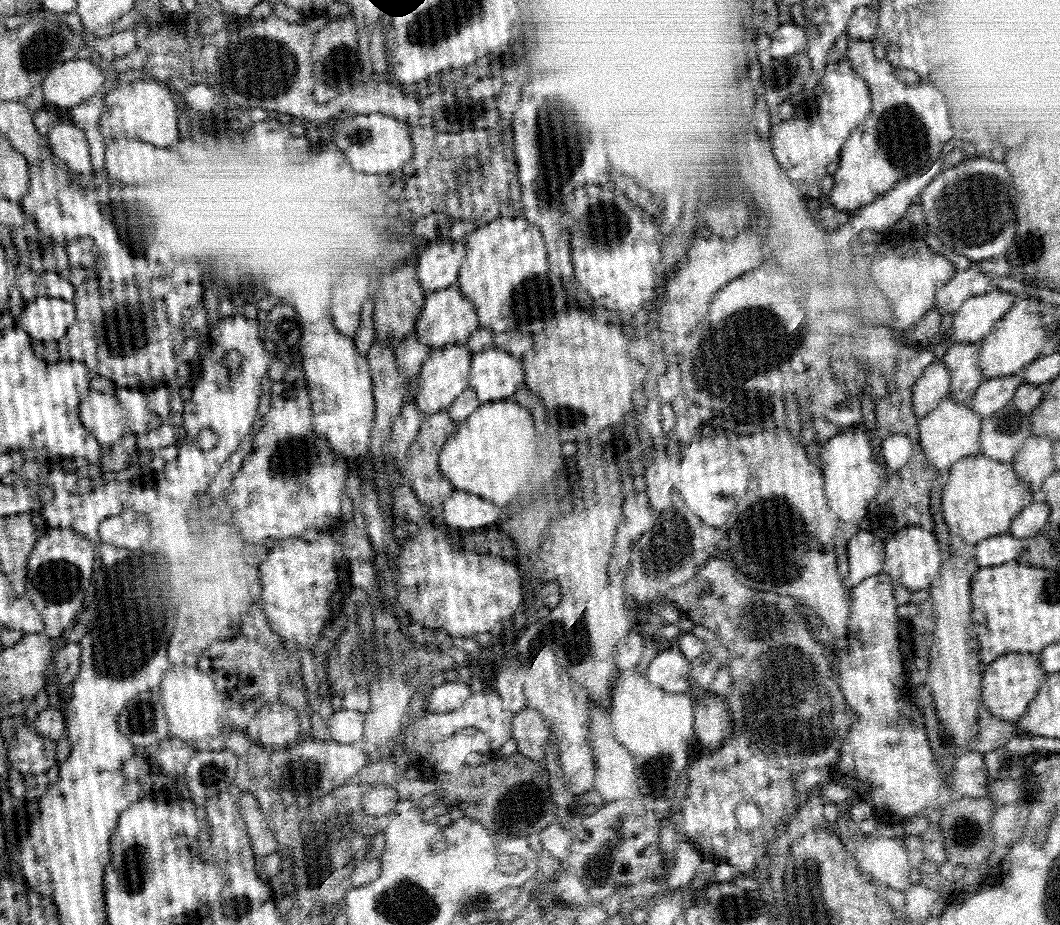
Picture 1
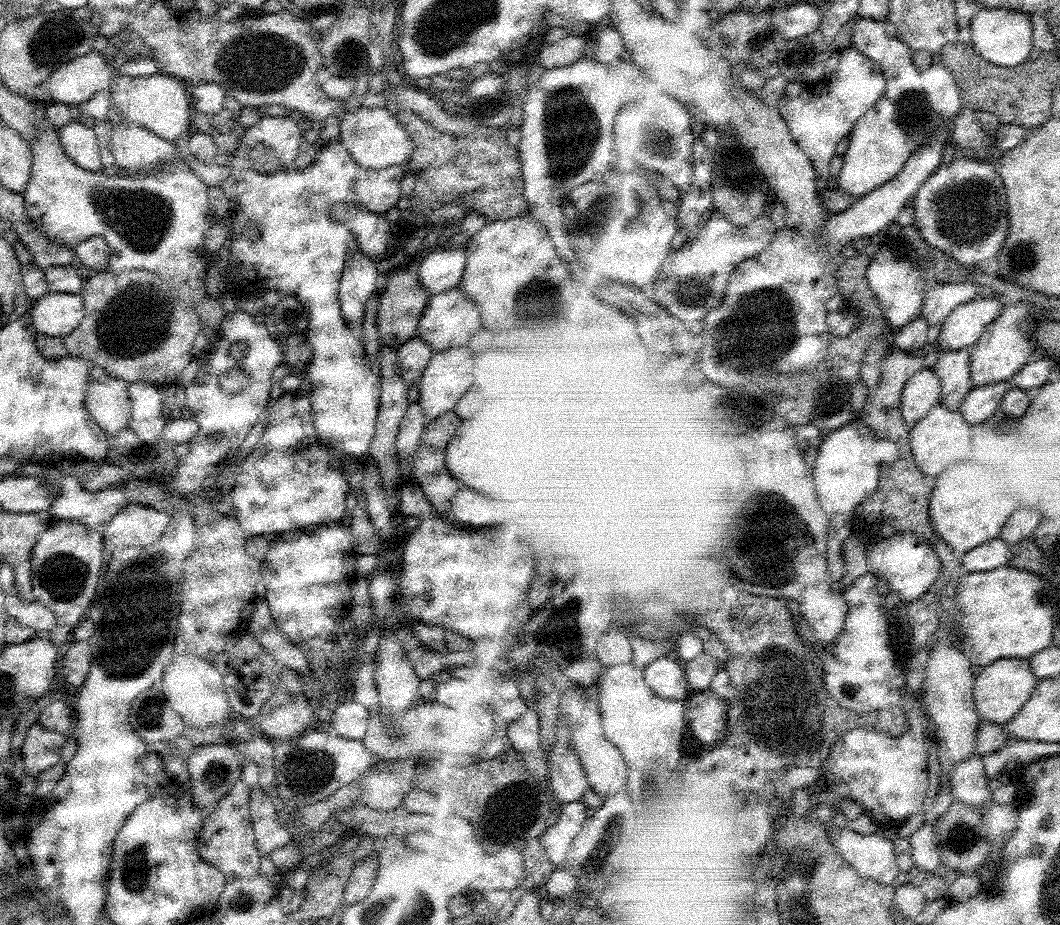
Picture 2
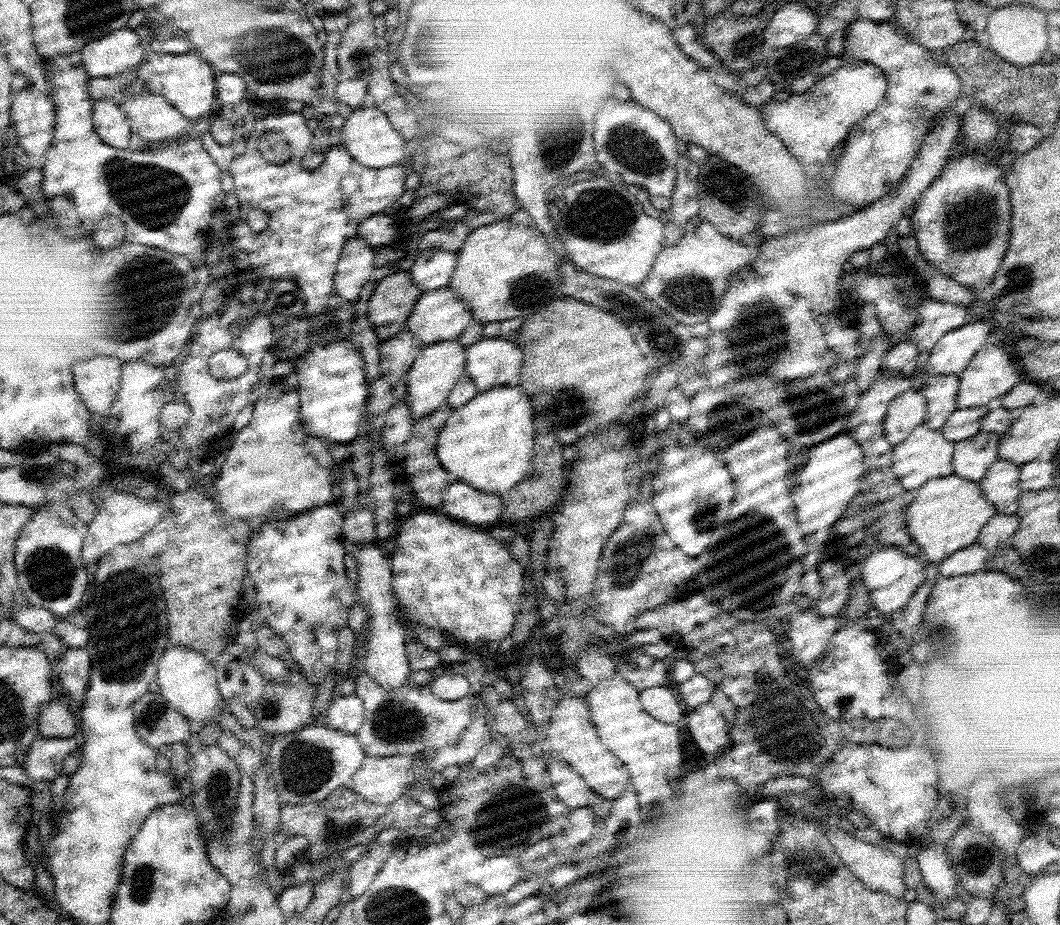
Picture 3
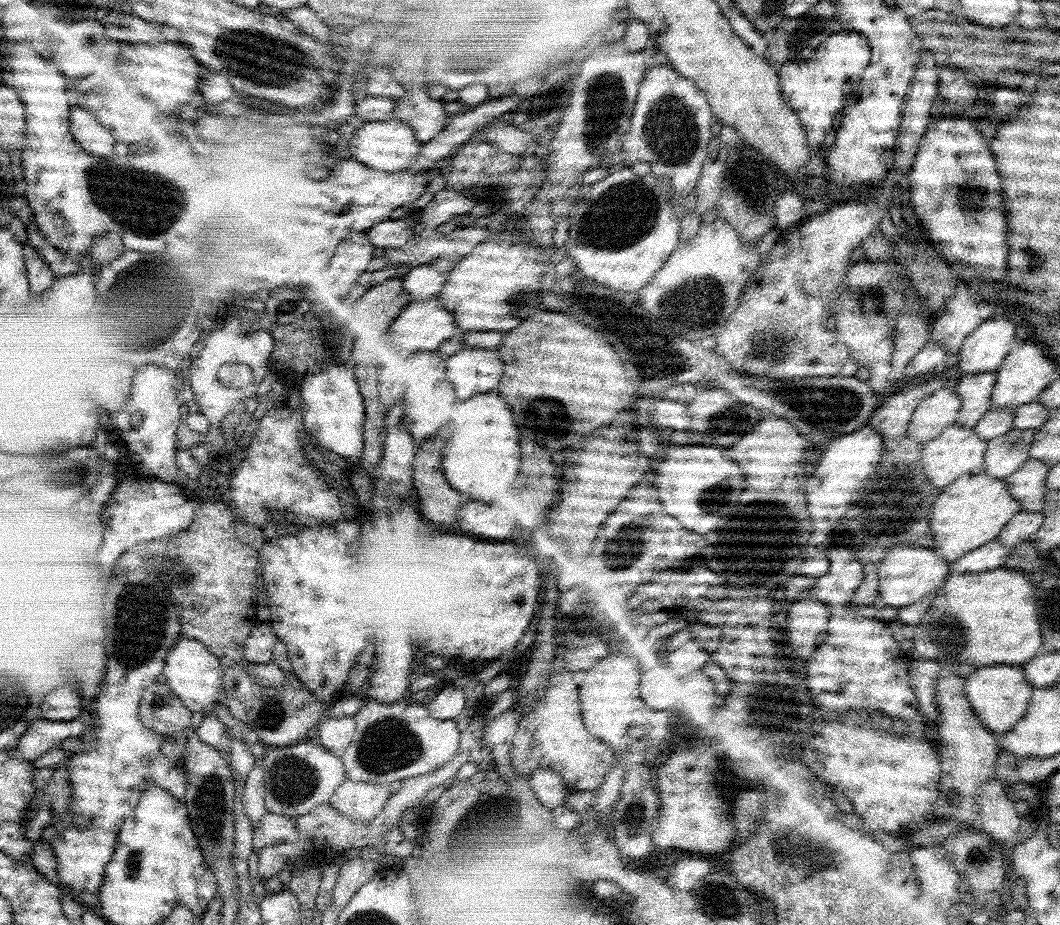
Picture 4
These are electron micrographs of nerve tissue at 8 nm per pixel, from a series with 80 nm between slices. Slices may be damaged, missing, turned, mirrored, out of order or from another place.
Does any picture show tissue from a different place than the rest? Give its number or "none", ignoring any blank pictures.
none

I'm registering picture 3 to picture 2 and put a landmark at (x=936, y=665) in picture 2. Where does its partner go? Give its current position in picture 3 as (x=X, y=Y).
(x=927, y=673)

